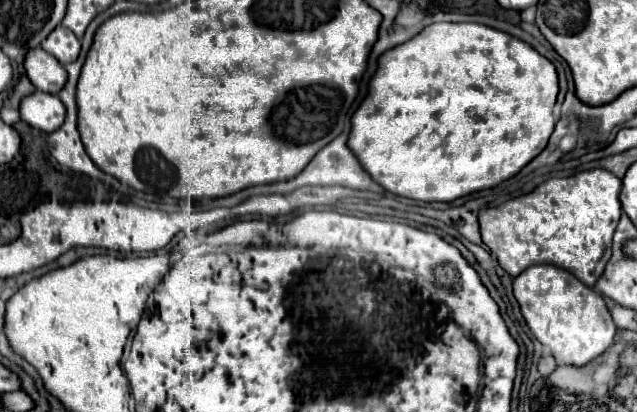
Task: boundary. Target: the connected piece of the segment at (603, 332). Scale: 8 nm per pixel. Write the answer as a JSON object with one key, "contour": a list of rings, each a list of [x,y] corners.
{"contour":[[[532,265],[532,267],[524,269],[518,277],[514,277],[512,291],[514,291],[514,297],[520,305],[522,317],[528,323],[532,335],[552,351],[552,355],[558,363],[576,365],[576,367],[586,365],[588,361],[592,361],[594,357],[604,353],[614,343],[616,325],[610,317],[610,311],[606,309],[606,303],[604,303],[602,295],[596,293],[594,289],[586,287],[572,273],[568,273],[560,267],[554,267],[554,265]]]}

